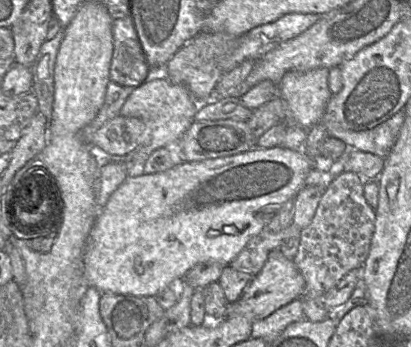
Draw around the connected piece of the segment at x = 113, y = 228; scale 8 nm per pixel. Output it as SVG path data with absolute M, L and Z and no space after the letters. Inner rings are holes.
M282 146L274 148L255 147L247 152L233 156L207 159L203 161L185 161L182 164L155 174L142 174L135 177L127 177L126 180L114 191L104 207L99 209L98 216L89 233L86 247L83 254L84 273L88 284L99 289L102 293L110 292L115 294L125 294L133 296L156 296L162 290L170 286L176 278L184 277L192 268L202 262L216 261L224 266L228 266L245 248L249 241L257 236L267 225L268 213L271 208L278 207L287 200L294 198L298 192L305 187L305 180L312 169L328 168L336 176L340 172L355 172L365 180L377 180L384 165L385 158L368 152L362 152L356 149L349 149L338 159L327 159L320 155L312 158L304 151L291 150Z

